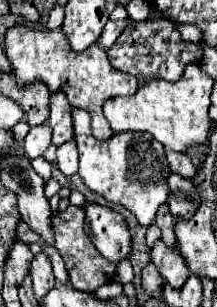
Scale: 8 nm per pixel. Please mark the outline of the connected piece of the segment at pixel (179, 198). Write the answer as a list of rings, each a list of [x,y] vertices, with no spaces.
[[[175,173],[169,175],[167,179],[169,183],[169,211],[171,215],[175,217],[191,217],[197,209],[197,199],[195,197],[189,197],[193,193],[193,183],[189,179],[183,179]]]

